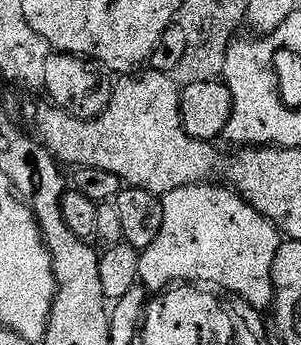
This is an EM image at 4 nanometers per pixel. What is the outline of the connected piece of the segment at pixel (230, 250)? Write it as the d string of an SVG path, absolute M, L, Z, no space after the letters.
M225 184L176 188L161 195L161 199L164 228L160 228L160 236L156 236L152 244L139 253L139 283L147 291L154 290L150 292L165 291L172 282L205 284L219 291L227 290L255 310L269 311L274 305L272 268L276 252L284 241L280 231Z

